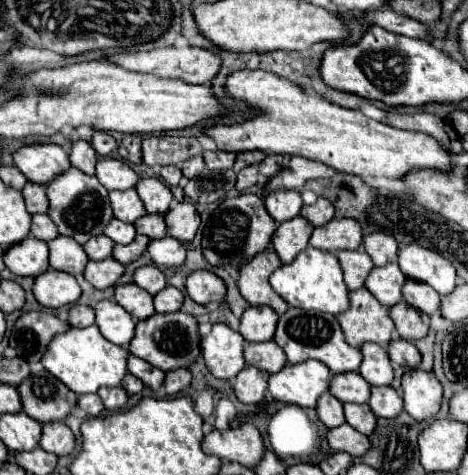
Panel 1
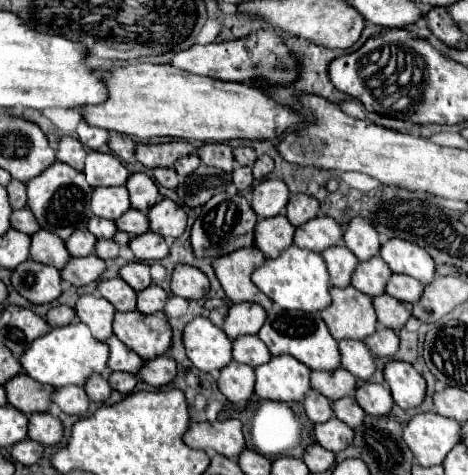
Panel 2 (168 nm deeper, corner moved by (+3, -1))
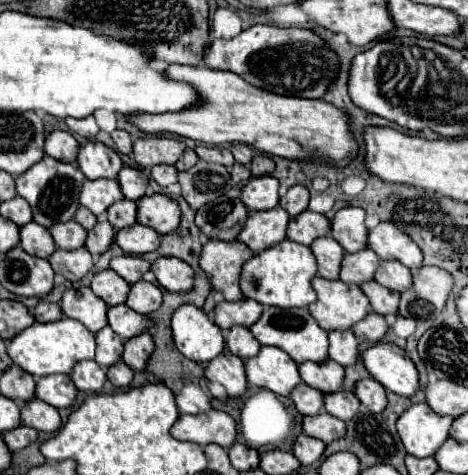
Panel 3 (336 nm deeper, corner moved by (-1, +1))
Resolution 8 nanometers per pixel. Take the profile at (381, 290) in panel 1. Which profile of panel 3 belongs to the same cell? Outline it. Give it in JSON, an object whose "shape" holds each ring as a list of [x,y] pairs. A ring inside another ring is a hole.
{"shape":[[[370,248],[346,254],[342,258],[340,280],[346,284],[362,284],[366,280],[372,280],[378,264],[380,260],[378,256],[374,256],[374,252],[370,252]]]}

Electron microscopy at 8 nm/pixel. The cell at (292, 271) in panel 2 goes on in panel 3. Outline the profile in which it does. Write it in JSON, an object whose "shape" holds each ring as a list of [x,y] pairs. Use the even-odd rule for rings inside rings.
{"shape":[[[282,240],[260,254],[254,254],[248,262],[242,264],[240,272],[240,290],[244,298],[256,300],[264,306],[294,308],[308,306],[316,300],[316,292],[310,288],[310,280],[318,274],[314,254],[310,246],[302,246],[292,240]]]}

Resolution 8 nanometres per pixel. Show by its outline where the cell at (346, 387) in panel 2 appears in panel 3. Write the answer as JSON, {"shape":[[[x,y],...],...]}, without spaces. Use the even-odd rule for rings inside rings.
{"shape":[[[324,360],[322,364],[320,362],[300,362],[298,364],[298,372],[300,372],[300,378],[320,390],[322,394],[328,394],[328,392],[336,392],[342,388],[342,380],[344,380],[344,368],[340,364],[334,364],[334,360]]]}

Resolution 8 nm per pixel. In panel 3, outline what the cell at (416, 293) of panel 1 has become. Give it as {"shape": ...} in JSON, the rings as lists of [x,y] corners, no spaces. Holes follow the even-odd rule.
{"shape":[[[386,260],[386,262],[380,262],[374,274],[374,280],[390,290],[402,292],[402,288],[410,288],[410,276],[412,272],[404,264],[398,264],[396,260]]]}

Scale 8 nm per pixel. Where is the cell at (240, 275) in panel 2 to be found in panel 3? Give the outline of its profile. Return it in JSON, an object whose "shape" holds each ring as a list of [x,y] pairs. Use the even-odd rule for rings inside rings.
{"shape":[[[210,238],[200,252],[200,268],[206,272],[214,292],[224,294],[224,300],[244,298],[238,288],[238,276],[242,264],[252,256],[250,248],[240,240],[214,240]]]}

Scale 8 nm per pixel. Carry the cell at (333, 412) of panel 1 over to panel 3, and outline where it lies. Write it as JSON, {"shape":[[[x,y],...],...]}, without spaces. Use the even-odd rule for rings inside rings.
{"shape":[[[300,382],[298,388],[294,388],[294,392],[290,392],[290,398],[294,400],[296,410],[304,416],[314,416],[322,412],[322,394],[304,382]]]}

